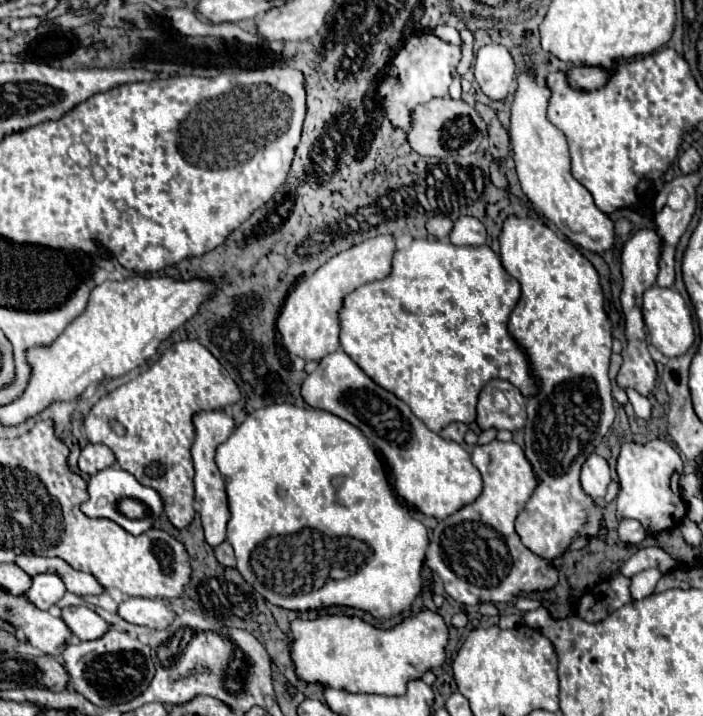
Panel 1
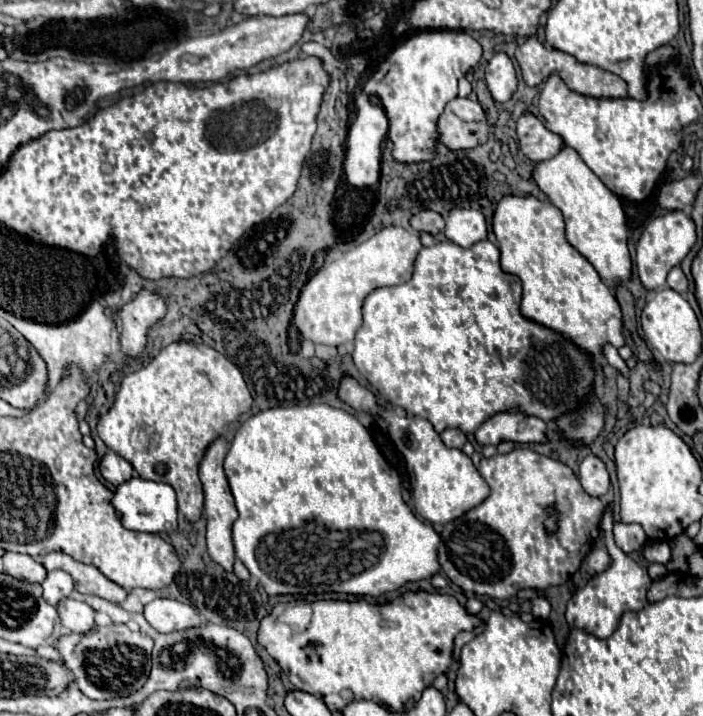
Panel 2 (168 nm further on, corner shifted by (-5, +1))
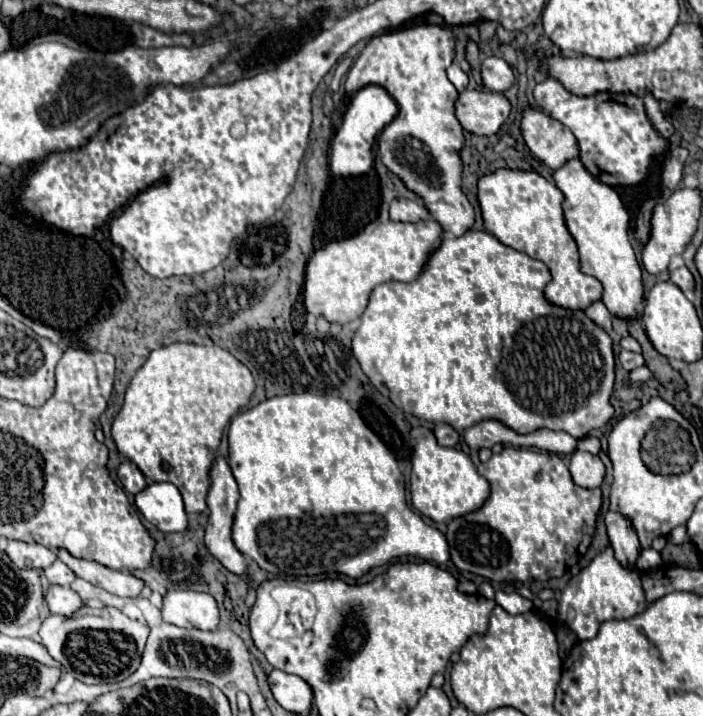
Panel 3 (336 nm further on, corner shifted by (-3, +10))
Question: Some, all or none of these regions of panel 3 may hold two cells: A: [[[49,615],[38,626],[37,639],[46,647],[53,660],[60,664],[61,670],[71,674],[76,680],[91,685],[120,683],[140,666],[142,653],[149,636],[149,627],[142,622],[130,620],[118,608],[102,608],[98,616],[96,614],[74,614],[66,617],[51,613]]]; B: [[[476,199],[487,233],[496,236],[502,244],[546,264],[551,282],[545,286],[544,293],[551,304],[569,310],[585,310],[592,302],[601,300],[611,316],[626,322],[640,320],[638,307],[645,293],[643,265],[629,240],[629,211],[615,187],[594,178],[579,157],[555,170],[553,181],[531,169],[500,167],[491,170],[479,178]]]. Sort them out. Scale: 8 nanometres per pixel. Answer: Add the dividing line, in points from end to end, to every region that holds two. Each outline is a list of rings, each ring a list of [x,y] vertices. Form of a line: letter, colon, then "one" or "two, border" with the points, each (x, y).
A: one
B: two, border (552, 181), (564, 196), (563, 216), (577, 245), (579, 268), (599, 281), (601, 299)

